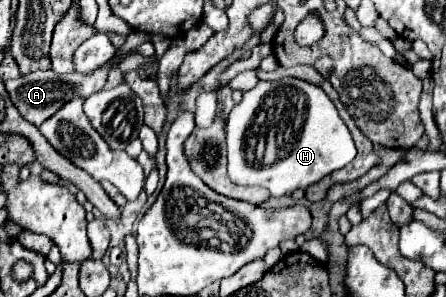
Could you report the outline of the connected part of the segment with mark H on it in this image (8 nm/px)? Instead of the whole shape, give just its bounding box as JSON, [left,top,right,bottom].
[226,78,354,196]

